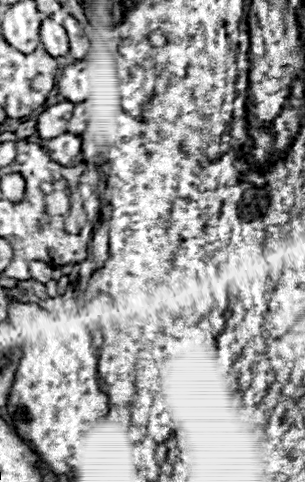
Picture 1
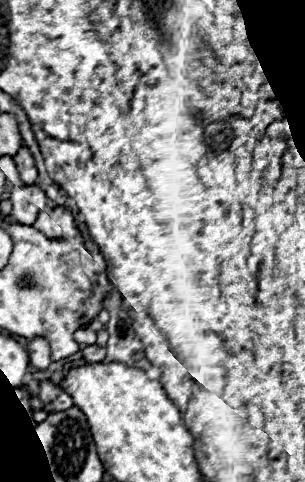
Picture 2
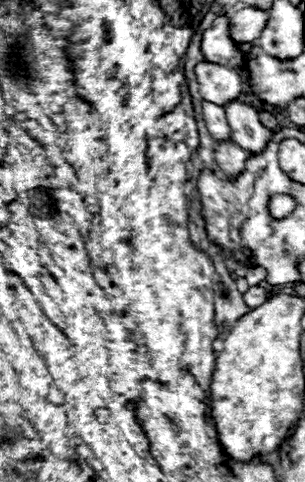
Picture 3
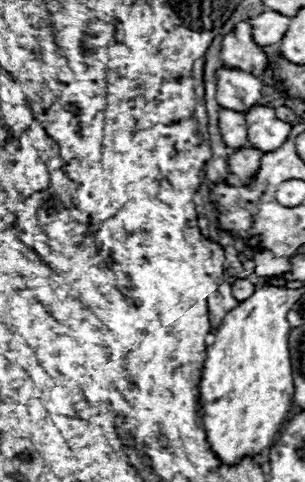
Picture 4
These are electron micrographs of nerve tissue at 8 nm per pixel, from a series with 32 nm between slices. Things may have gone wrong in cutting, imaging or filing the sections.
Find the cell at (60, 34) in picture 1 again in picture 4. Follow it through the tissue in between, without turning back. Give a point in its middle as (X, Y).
(268, 28)

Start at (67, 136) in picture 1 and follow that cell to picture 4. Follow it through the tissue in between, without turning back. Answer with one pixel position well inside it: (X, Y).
(243, 162)

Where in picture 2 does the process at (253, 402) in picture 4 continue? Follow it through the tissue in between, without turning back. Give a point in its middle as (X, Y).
(142, 443)

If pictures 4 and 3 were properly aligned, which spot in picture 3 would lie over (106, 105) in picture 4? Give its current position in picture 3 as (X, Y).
(97, 108)

